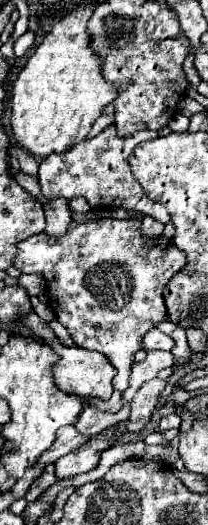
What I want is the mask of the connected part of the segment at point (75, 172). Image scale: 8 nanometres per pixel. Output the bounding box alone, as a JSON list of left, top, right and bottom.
[38,125,170,223]

